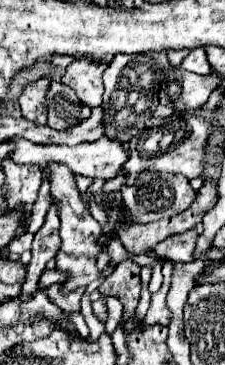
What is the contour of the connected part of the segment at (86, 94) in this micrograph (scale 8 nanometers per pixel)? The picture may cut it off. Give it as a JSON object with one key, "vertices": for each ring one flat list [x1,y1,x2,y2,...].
{"vertices":[[81,58,75,60,65,76,61,78,63,84,71,86,79,100,85,102,89,108,97,108,101,104,101,96,103,96,103,70,107,64,97,64,91,58]]}

